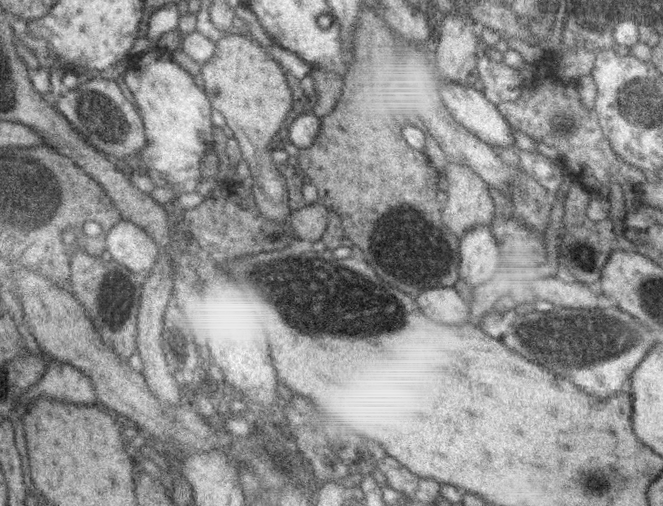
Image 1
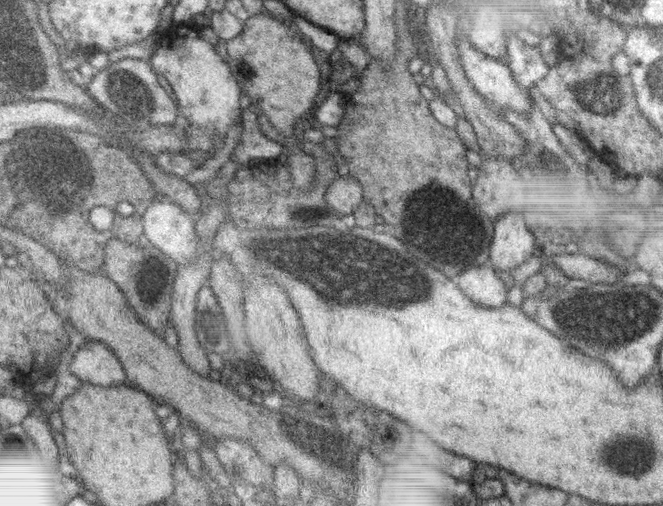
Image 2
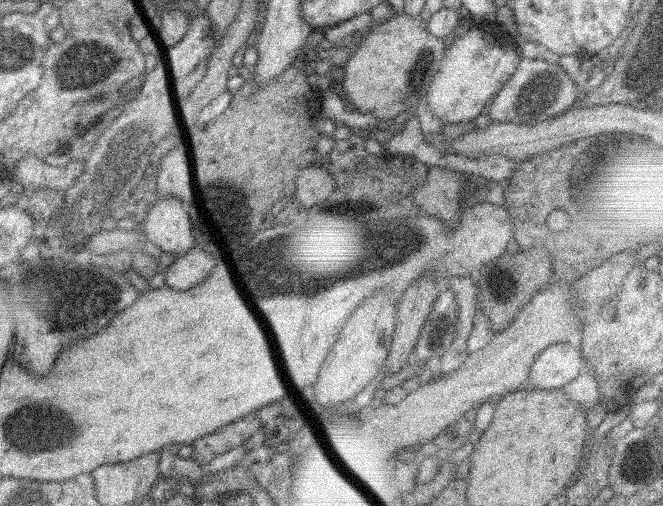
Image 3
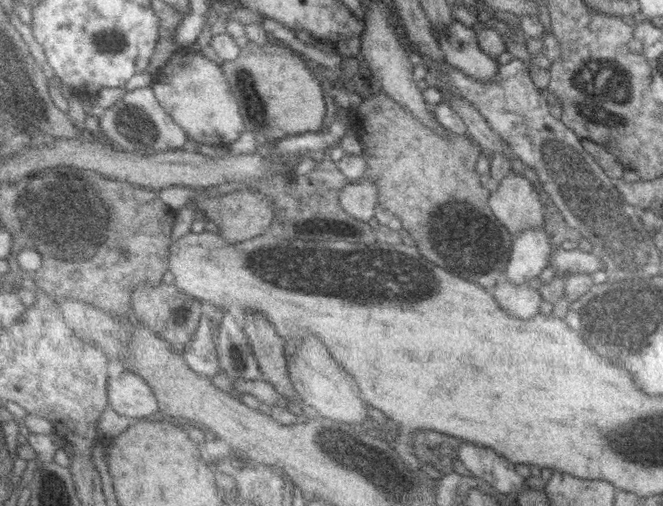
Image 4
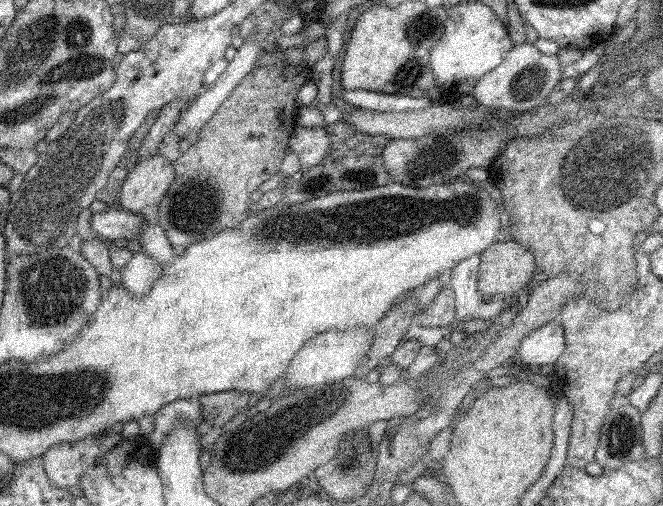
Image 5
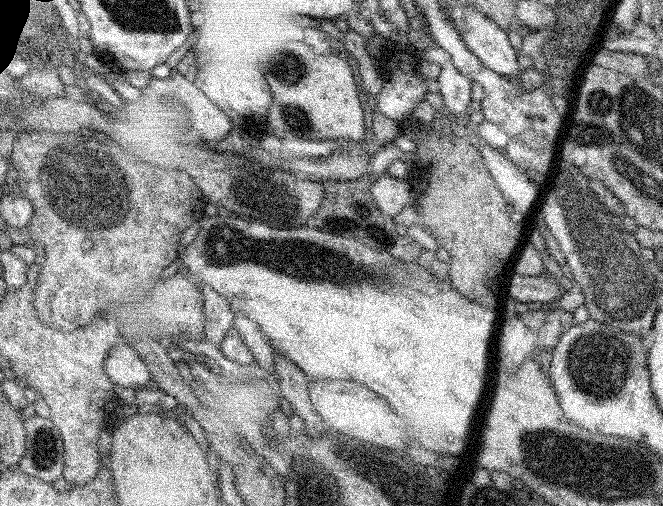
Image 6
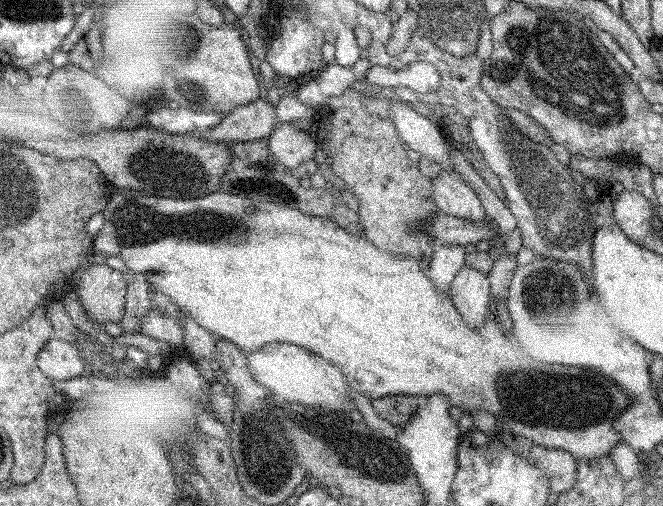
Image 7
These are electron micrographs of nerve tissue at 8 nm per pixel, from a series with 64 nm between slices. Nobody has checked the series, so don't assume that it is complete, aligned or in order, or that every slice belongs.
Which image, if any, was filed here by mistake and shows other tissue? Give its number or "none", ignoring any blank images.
none

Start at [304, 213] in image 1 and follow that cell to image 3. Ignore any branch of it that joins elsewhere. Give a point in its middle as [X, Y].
[311, 185]

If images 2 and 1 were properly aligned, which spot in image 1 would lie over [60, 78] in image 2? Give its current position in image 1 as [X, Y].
[28, 98]

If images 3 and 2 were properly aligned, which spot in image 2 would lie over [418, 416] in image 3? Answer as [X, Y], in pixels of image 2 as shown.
[223, 413]

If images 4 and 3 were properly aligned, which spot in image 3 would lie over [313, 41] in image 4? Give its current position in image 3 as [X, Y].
[354, 20]

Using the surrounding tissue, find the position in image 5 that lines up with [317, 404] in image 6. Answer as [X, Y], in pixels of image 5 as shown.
[358, 358]

